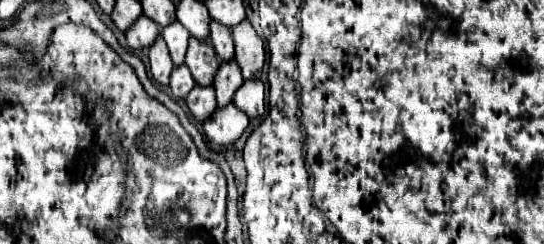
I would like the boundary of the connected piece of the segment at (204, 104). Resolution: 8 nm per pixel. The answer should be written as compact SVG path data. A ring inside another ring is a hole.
M194 85L194 89L186 97L186 105L188 105L188 109L194 113L194 117L198 121L208 119L210 113L214 111L214 107L216 107L214 87L198 87L198 85Z

